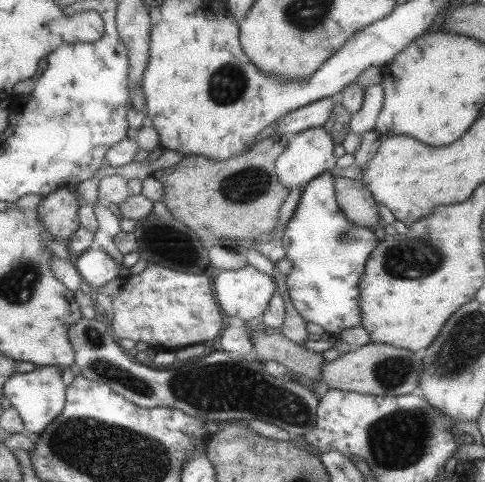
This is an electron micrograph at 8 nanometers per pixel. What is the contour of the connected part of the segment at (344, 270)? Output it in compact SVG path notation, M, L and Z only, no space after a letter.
M324 171L303 186L298 207L295 207L292 218L281 234L285 256L292 261L293 265L292 271L288 273L287 290L294 309L307 322L317 323L325 331L334 335L339 335L344 329L360 326L362 323L360 279L364 273L366 261L380 242L372 228L358 226L344 216L337 202L334 175Z

